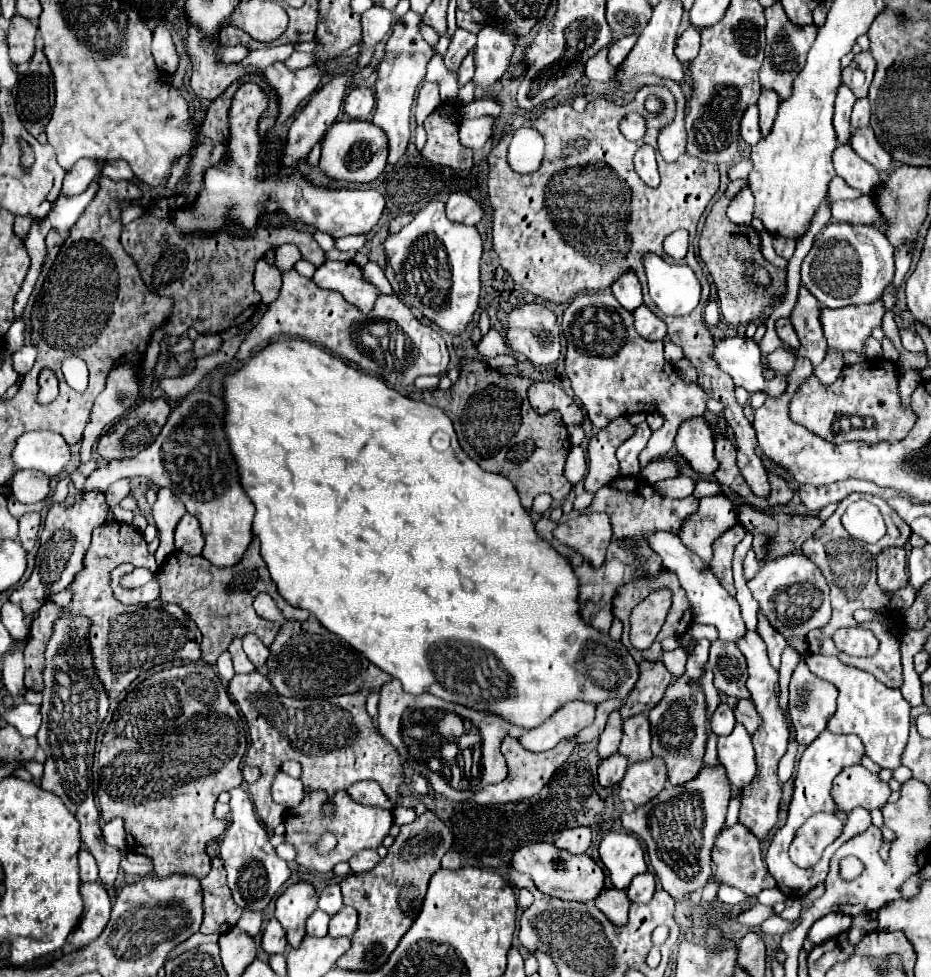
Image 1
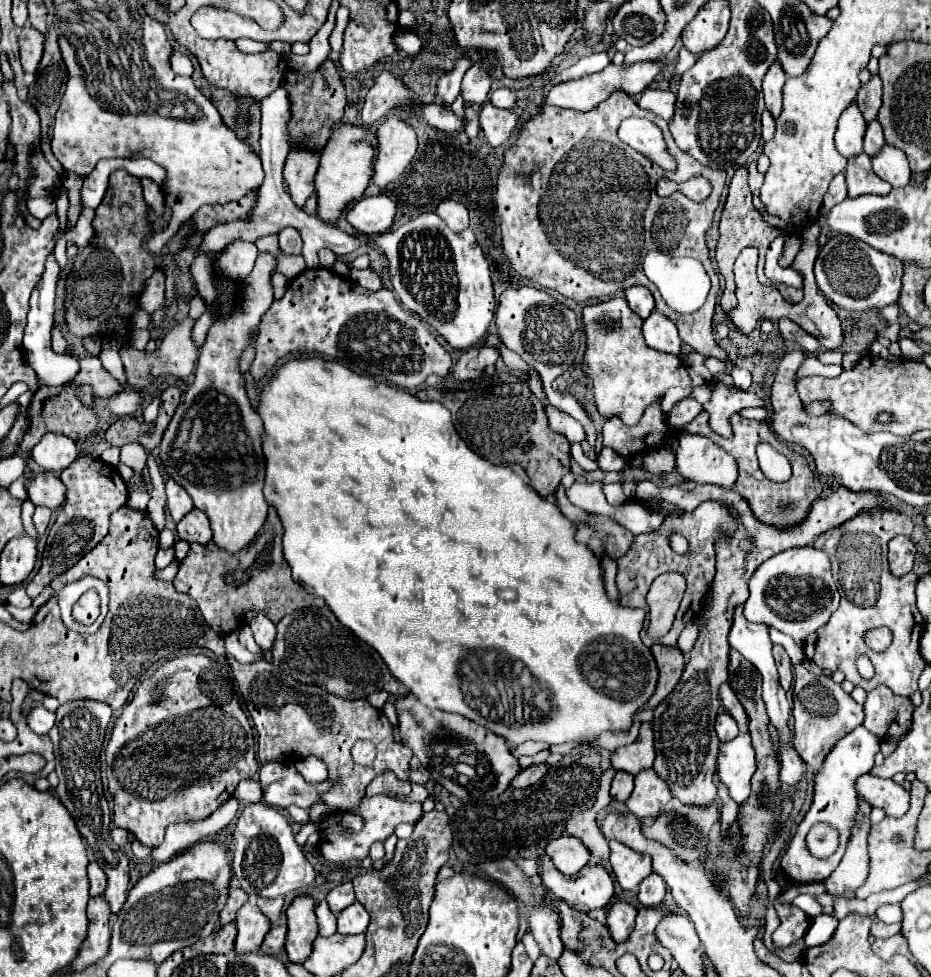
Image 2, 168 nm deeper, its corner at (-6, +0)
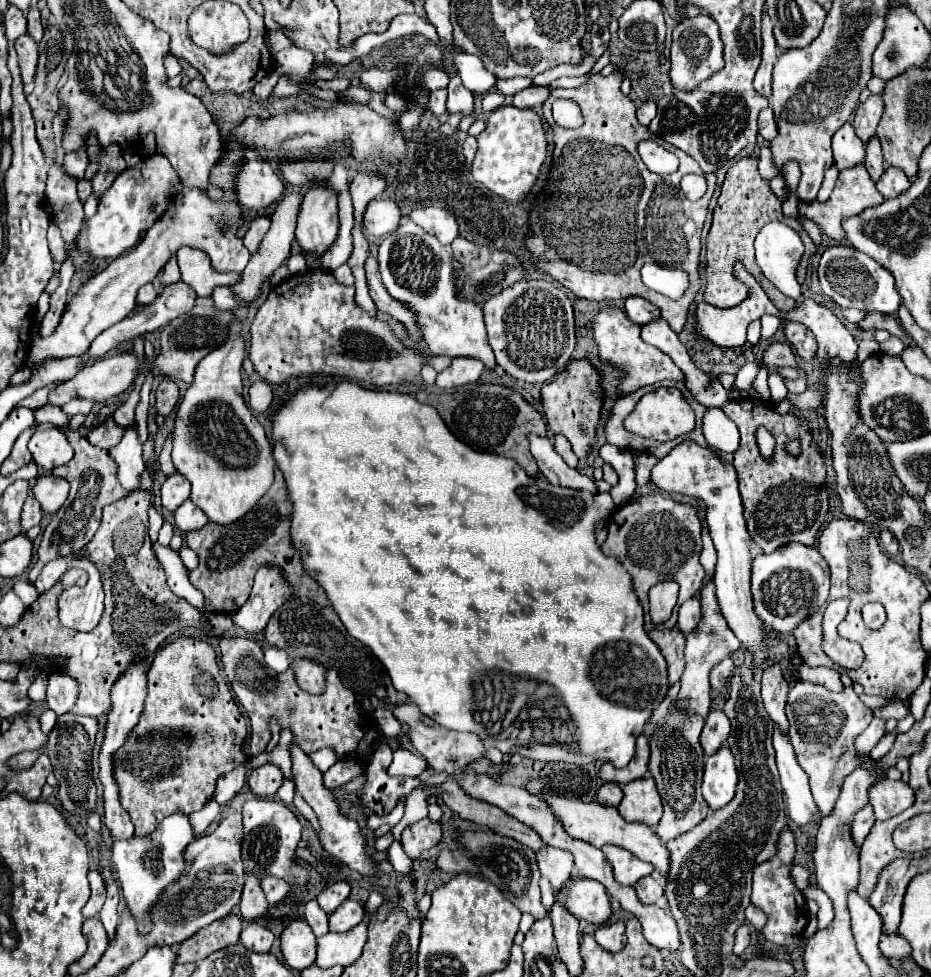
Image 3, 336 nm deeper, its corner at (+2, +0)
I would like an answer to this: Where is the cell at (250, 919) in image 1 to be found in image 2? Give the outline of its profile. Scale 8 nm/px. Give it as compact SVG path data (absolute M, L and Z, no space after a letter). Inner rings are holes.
M257 898L257 906L261 908L263 914L267 914L269 922L275 924L281 916L283 910L283 898L275 898L275 900L267 900L267 898Z

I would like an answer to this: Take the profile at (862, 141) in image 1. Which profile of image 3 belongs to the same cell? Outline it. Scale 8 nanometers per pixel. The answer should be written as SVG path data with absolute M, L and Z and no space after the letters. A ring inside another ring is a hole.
M887 166L883 178L877 182L877 190L883 194L883 198L897 198L899 194L903 194L907 188L911 186L909 178L901 172L901 170L895 170L891 166Z

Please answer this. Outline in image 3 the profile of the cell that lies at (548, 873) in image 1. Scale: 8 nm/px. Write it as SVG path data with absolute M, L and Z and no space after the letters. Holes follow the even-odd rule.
M577 878L565 892L557 892L557 896L579 920L589 924L601 926L613 916L609 896L595 880Z

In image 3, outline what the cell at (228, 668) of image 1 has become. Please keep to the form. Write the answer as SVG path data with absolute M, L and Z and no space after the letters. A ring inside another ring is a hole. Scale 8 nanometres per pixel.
M265 646L263 652L265 652L265 662L267 662L269 668L275 670L277 674L281 674L281 672L285 672L285 670L289 668L289 656L287 656L283 650Z

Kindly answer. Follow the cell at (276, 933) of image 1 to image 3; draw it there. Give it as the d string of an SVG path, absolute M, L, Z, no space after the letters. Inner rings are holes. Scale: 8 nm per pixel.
M245 924L241 932L241 942L247 950L255 952L269 952L269 948L275 942L275 936L271 930L259 926L259 924Z

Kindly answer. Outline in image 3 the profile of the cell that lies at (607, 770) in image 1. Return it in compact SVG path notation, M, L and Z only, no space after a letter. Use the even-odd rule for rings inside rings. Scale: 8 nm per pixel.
M613 782L603 784L597 792L597 802L603 806L619 806L623 800L623 790L619 786L615 786Z

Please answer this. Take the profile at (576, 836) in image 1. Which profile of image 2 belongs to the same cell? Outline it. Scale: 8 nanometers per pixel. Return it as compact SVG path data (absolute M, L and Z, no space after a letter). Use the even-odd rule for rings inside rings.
M567 834L551 840L545 848L545 854L553 860L555 868L567 876L575 876L591 860L591 852L581 838L571 838Z

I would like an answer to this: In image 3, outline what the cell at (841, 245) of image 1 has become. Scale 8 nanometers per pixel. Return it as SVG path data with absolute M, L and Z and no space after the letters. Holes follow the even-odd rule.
M847 246L827 248L819 262L819 282L823 292L835 300L841 308L857 308L865 312L895 314L901 306L899 292L895 290L895 280L889 270L883 270L873 258L867 258L863 252Z

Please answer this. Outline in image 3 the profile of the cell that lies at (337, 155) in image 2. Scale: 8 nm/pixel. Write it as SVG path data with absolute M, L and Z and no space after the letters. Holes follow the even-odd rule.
M325 186L309 188L297 216L295 240L299 248L321 256L335 242L337 234L337 194Z

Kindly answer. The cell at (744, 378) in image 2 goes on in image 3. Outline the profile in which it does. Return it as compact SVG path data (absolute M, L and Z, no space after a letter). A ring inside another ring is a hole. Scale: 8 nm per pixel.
M749 362L745 364L739 372L737 372L737 378L735 378L735 388L739 390L745 390L745 392L753 392L753 380L759 372L759 364L757 362Z

